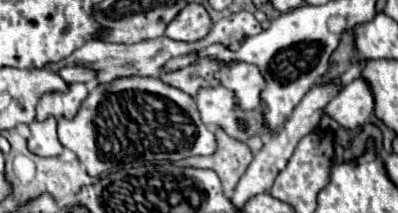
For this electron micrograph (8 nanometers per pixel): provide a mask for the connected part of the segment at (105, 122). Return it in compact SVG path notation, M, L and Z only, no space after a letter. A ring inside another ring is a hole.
M141 76L95 86L73 120L57 120L57 132L59 142L77 154L89 176L125 162L179 162L189 156L211 156L217 150L215 134L201 122L191 96Z

